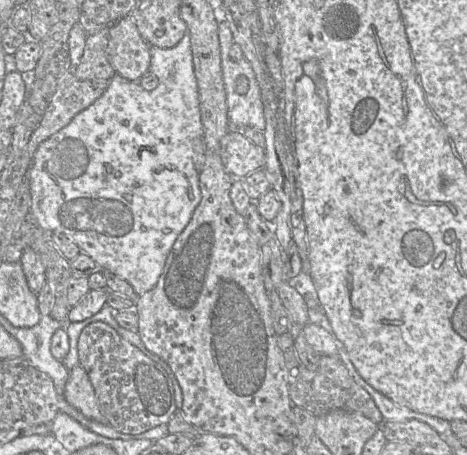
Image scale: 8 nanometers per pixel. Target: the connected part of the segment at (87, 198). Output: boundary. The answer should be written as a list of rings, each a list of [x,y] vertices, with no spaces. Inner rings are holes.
[[[186,33],[177,45],[169,49],[150,47],[150,55],[149,72],[154,74],[159,82],[155,89],[147,91],[138,82],[131,82],[115,74],[97,100],[79,112],[67,126],[39,144],[28,174],[32,198],[31,215],[38,225],[48,233],[61,232],[68,236],[81,249],[82,253],[90,256],[101,269],[127,281],[139,296],[142,296],[157,284],[169,251],[179,234],[189,223],[201,200],[199,172],[193,163],[193,153],[196,141],[203,135],[203,126],[200,117],[199,94],[193,67],[190,36]]]

